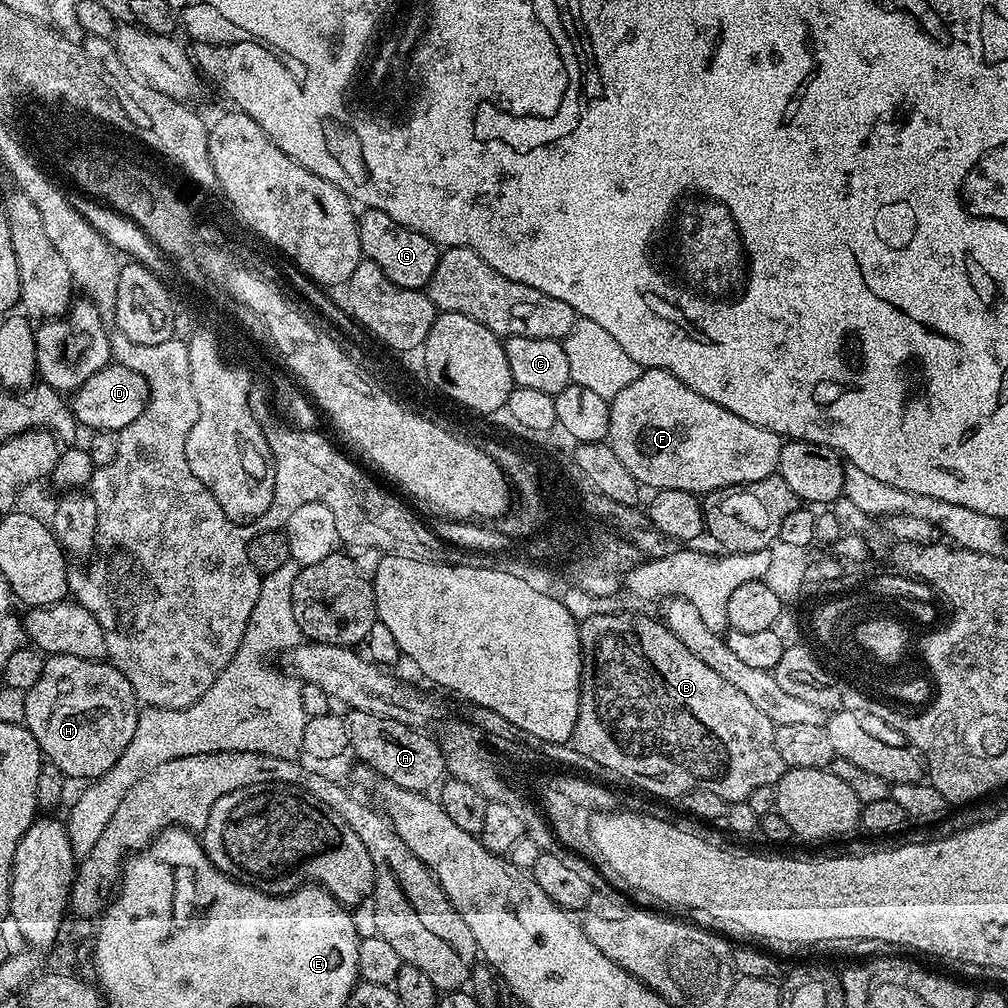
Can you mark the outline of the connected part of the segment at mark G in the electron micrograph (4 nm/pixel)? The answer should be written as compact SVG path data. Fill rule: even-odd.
M364 208L359 213L358 238L363 259L374 262L390 282L403 288L427 289L441 254L433 240L394 222L390 214L382 214L382 210L377 208Z

